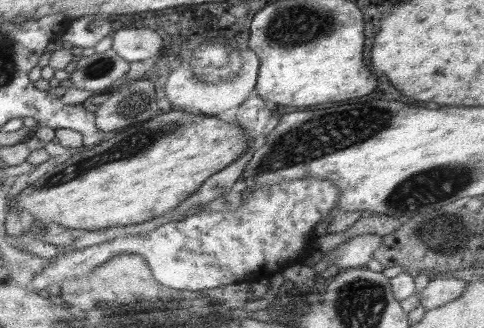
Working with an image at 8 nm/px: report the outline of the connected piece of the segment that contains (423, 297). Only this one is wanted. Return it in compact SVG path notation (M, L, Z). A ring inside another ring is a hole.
M435 276L429 280L424 289L418 293L415 292L414 295L424 309L434 309L457 298L463 292L466 284L467 282L457 280L453 276L448 278Z

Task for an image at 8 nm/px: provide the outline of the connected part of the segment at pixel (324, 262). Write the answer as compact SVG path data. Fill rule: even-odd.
M377 234L355 235L348 242L337 245L329 254L324 254L311 268L319 274L327 269L329 263L333 263L339 270L364 267L371 260L371 254L381 244L381 240L383 237Z

